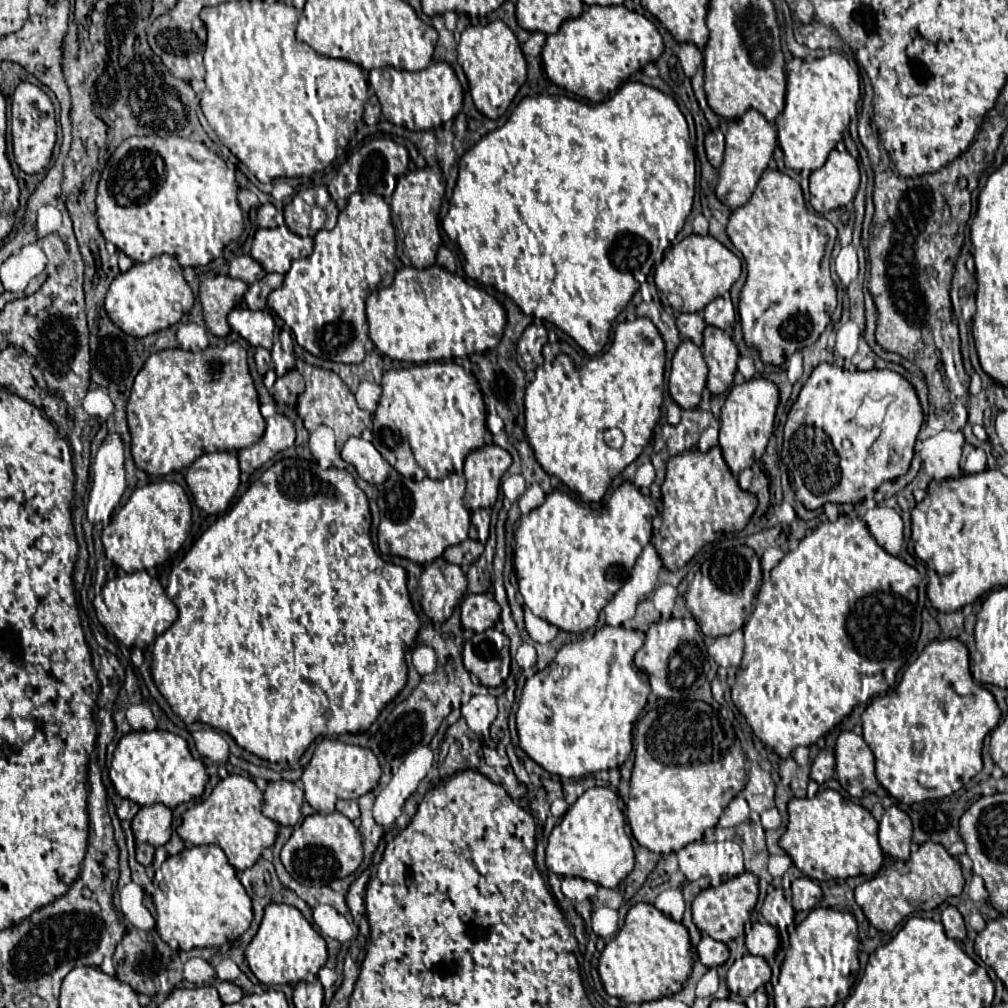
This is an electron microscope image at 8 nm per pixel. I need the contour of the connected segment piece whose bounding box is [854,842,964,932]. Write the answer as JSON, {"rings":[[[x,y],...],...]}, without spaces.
{"rings":[[[924,842],[906,862],[894,862],[884,872],[866,880],[854,890],[856,902],[862,908],[868,922],[880,932],[892,932],[906,916],[920,910],[934,910],[944,900],[960,896],[964,888],[964,876],[960,864],[952,858],[944,846],[936,842]]]}

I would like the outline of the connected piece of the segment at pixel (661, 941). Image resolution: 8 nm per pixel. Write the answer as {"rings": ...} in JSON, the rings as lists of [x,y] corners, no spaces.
{"rings":[[[634,904],[618,936],[610,940],[600,954],[598,974],[604,990],[624,1002],[650,1002],[672,996],[682,990],[692,972],[692,952],[688,930],[674,922],[652,904]]]}

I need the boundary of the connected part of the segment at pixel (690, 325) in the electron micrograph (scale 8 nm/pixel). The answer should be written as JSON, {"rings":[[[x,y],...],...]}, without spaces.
{"rings":[[[680,314],[676,318],[676,324],[682,338],[688,338],[696,346],[702,346],[702,332],[706,328],[706,322],[700,314]]]}

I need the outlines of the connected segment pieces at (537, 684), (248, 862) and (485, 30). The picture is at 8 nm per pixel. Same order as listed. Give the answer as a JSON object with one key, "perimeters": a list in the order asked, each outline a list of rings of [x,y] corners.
{"perimeters":[[[[604,626],[588,640],[564,644],[550,668],[546,666],[544,670],[536,672],[524,684],[516,712],[520,748],[546,772],[558,774],[562,778],[582,778],[600,770],[622,766],[632,752],[632,728],[650,694],[648,680],[640,676],[632,662],[642,642],[644,640],[636,630]]],[[[232,774],[220,780],[214,792],[204,802],[184,812],[182,824],[178,826],[176,832],[184,842],[190,842],[196,846],[198,844],[220,846],[228,862],[234,866],[234,870],[244,872],[246,868],[254,866],[254,862],[260,858],[264,848],[272,848],[272,844],[276,842],[278,824],[266,818],[260,812],[260,806],[262,806],[262,792],[254,784],[254,780]]],[[[502,20],[486,26],[468,26],[458,42],[458,62],[464,68],[478,112],[490,120],[500,118],[508,110],[516,92],[526,82],[526,60],[520,42]]]]}

